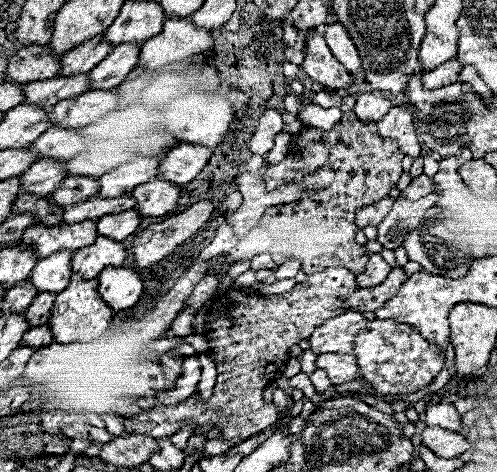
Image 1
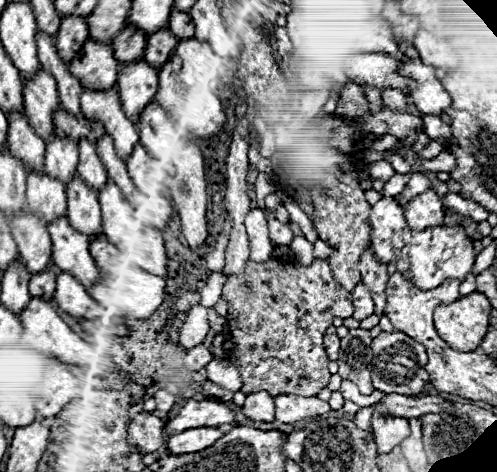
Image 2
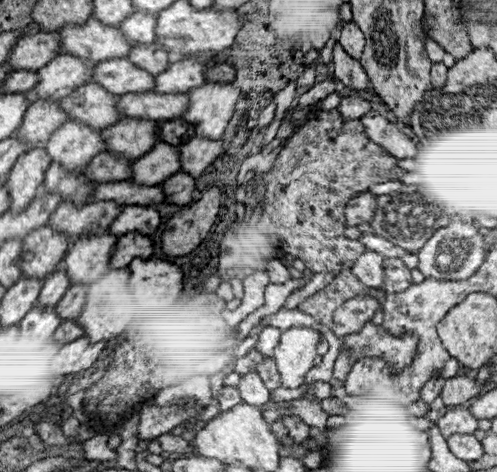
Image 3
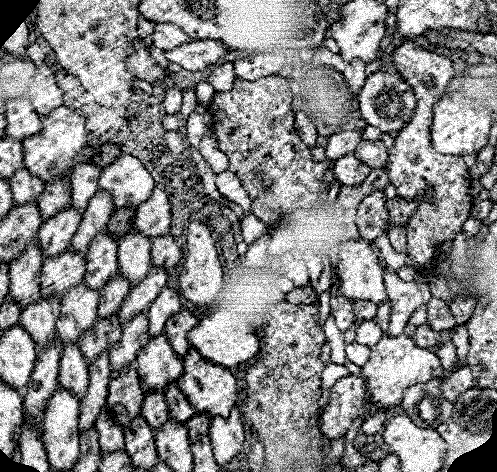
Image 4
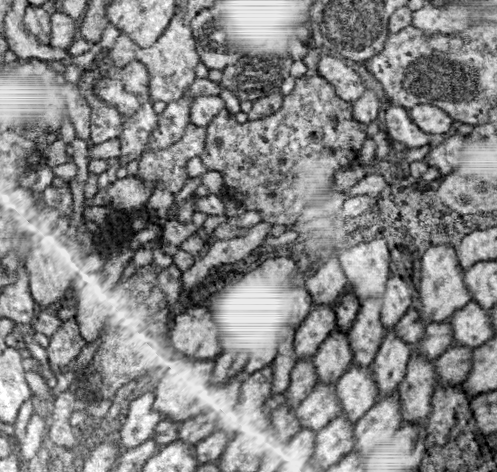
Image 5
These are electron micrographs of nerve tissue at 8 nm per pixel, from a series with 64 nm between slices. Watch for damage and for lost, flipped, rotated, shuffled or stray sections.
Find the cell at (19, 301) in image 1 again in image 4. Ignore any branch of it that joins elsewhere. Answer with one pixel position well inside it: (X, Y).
(156, 414)

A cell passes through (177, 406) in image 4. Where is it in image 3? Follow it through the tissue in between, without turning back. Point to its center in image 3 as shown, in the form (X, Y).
(69, 308)

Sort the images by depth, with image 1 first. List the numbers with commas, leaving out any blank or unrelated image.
1, 2, 5, 3, 4

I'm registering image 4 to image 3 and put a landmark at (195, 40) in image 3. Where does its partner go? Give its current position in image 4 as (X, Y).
(65, 159)

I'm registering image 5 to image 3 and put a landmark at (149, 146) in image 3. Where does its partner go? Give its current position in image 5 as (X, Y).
(333, 329)

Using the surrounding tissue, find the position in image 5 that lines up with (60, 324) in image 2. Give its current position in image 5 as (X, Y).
(421, 290)

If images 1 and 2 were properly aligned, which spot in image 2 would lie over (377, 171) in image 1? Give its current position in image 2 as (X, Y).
(307, 374)

